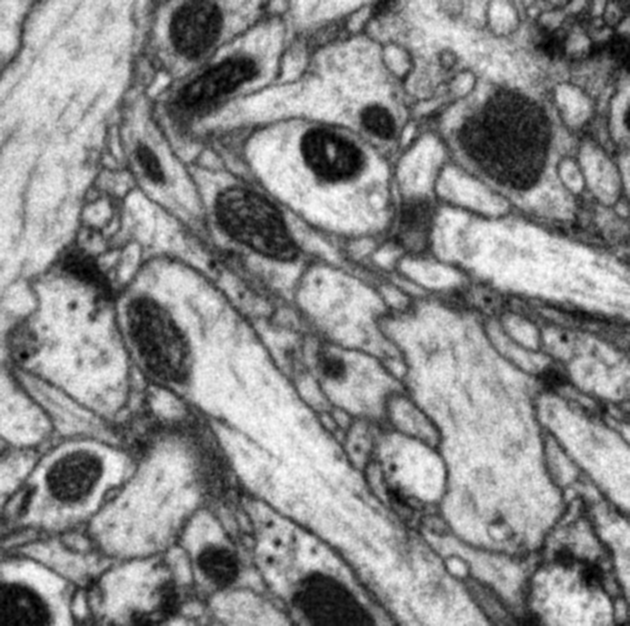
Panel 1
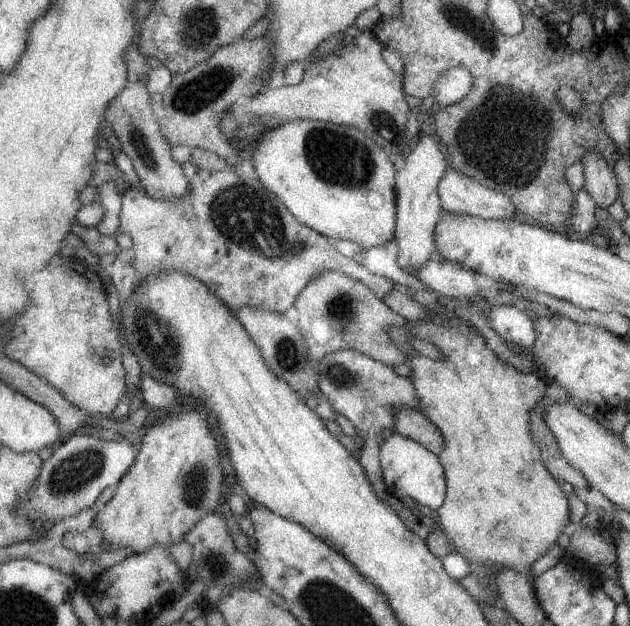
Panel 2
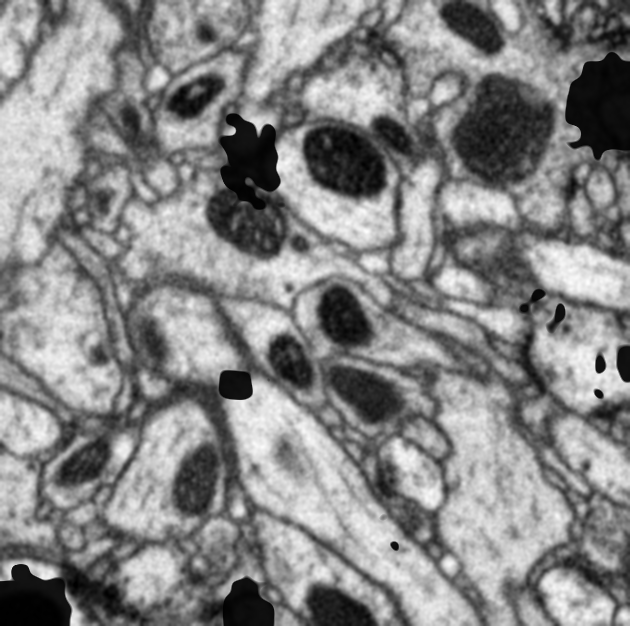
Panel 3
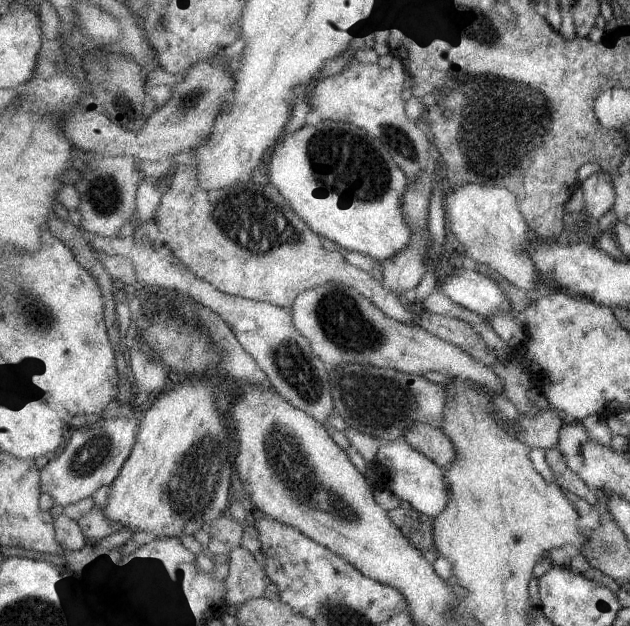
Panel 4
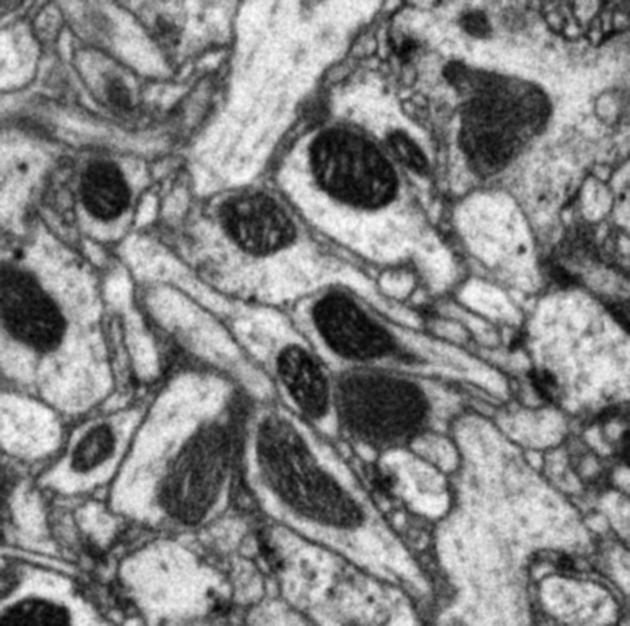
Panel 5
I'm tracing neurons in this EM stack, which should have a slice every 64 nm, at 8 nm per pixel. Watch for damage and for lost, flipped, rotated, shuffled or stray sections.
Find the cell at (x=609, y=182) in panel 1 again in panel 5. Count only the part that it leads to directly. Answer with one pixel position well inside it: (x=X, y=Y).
(x=595, y=203)

